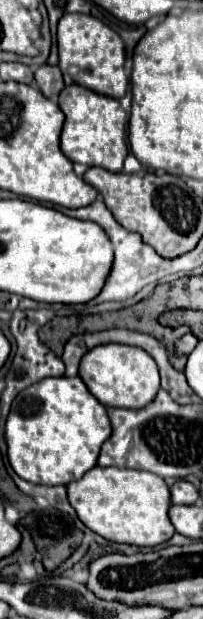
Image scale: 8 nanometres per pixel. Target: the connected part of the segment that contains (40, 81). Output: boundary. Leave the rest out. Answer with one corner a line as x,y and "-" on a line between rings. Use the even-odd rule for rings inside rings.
44,64
36,70
36,84
38,88
42,90
42,94
50,100
56,100
60,90
64,88
64,80
62,80
62,72
58,66
50,66
50,64

